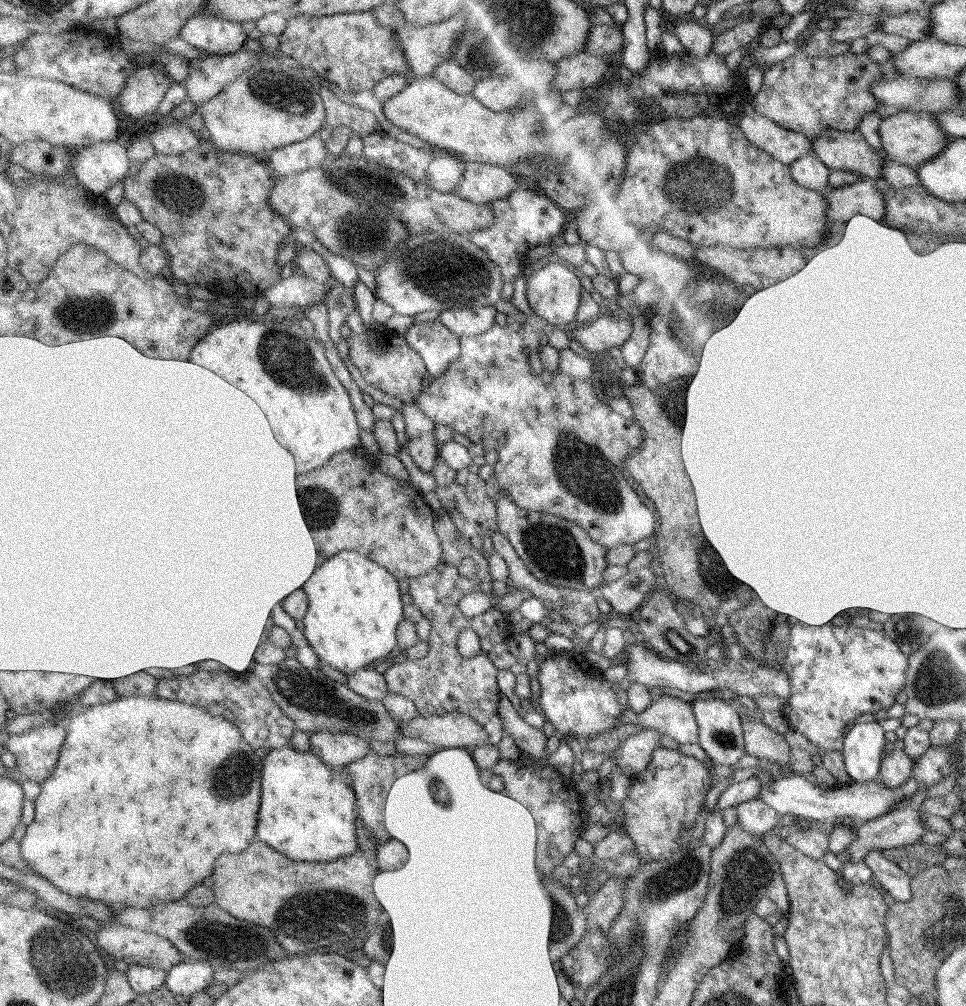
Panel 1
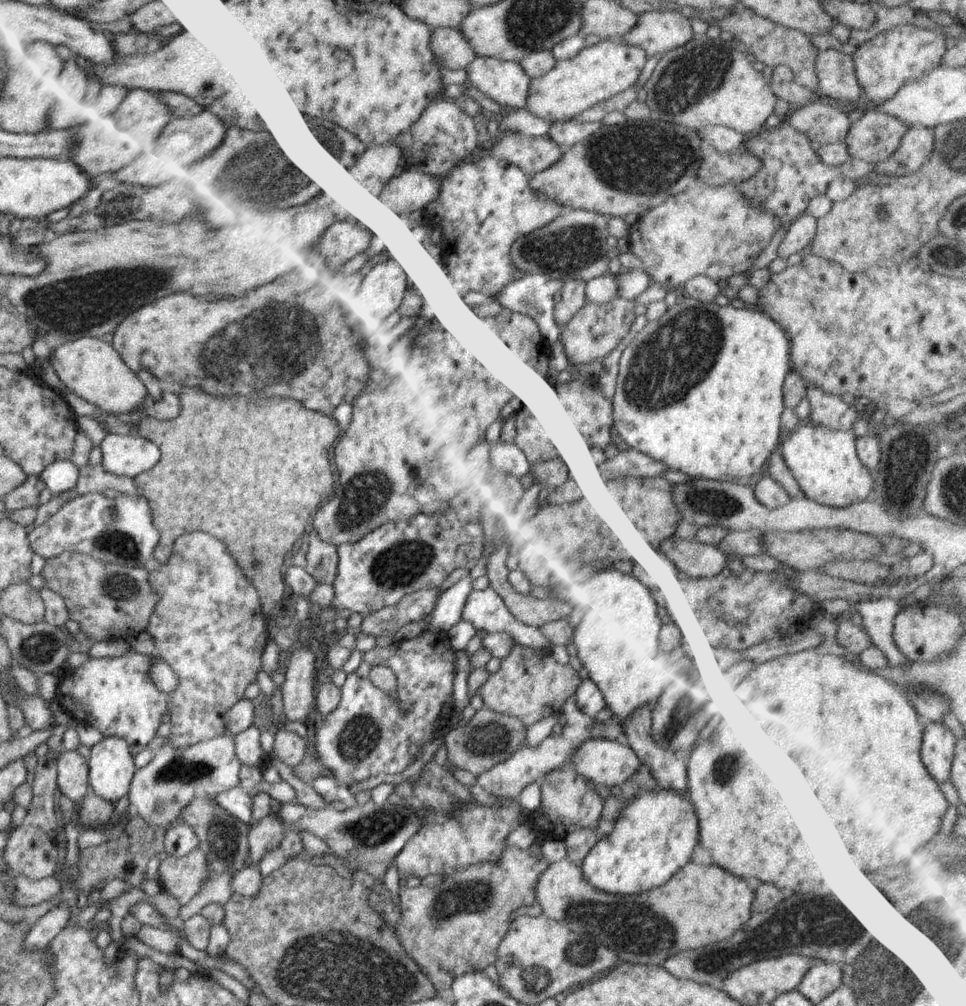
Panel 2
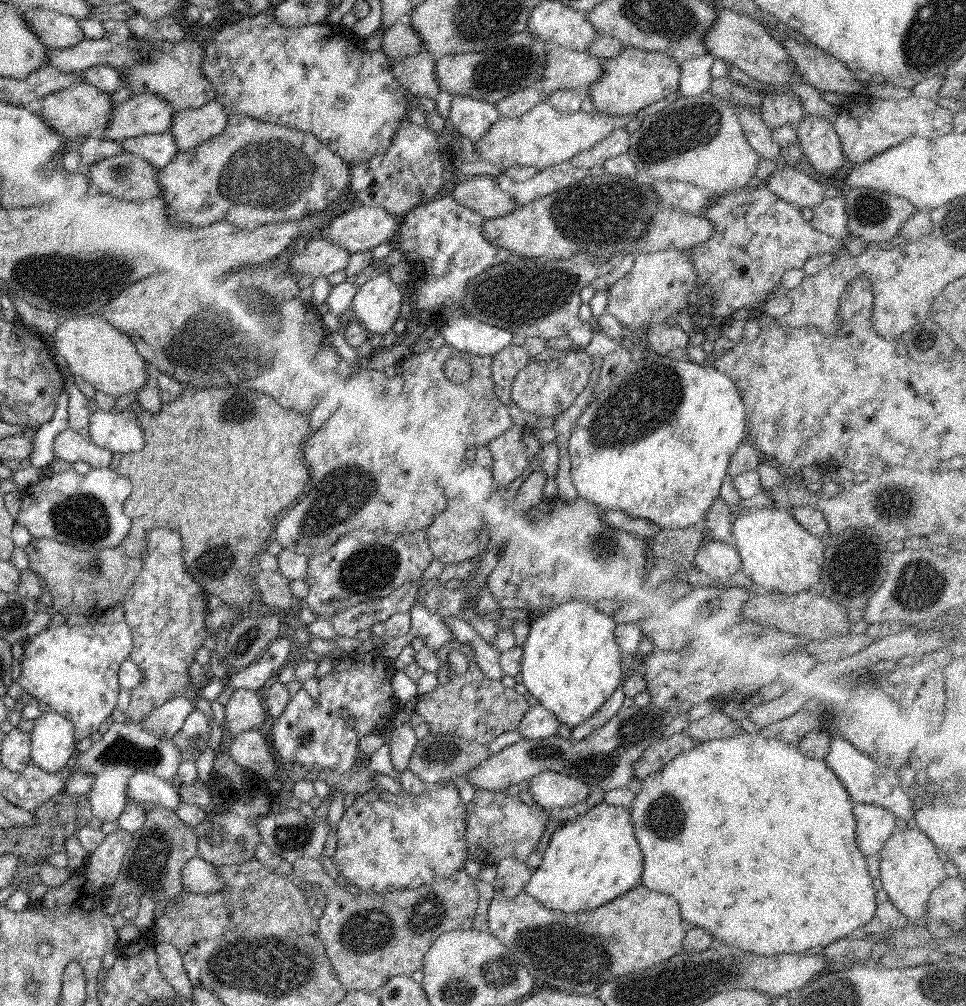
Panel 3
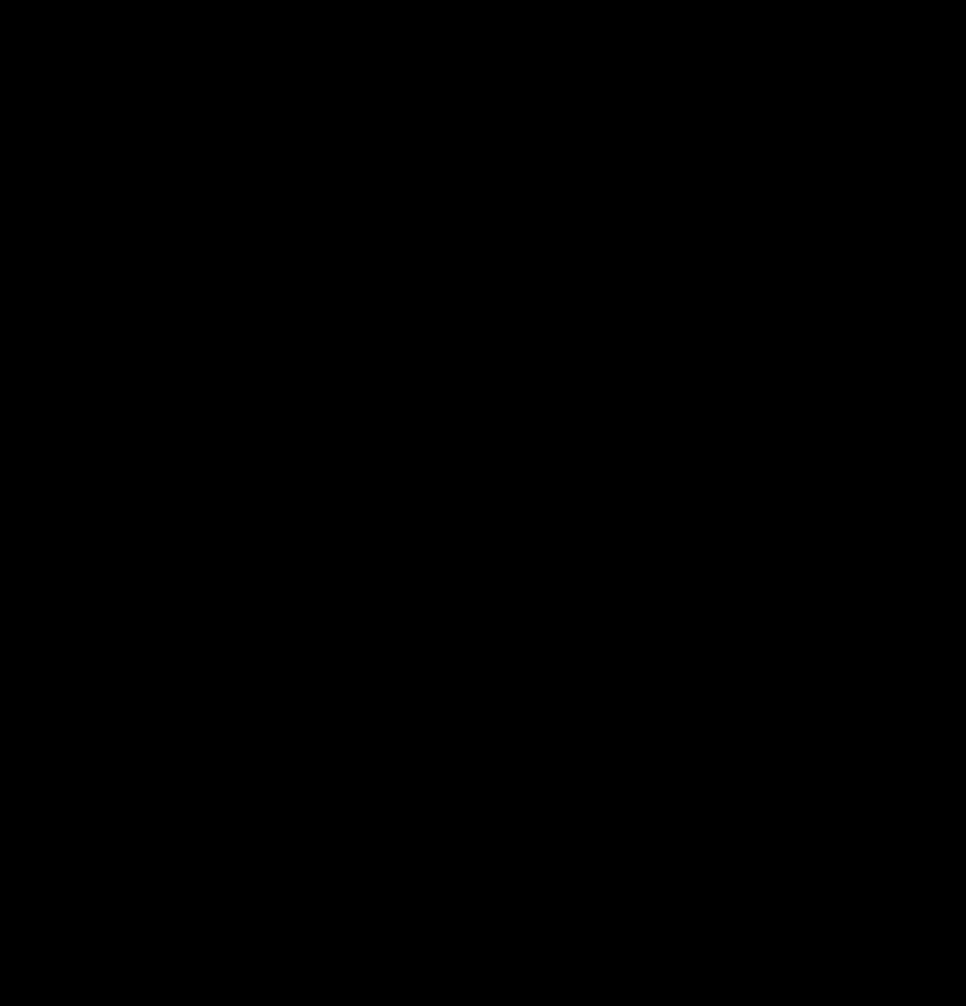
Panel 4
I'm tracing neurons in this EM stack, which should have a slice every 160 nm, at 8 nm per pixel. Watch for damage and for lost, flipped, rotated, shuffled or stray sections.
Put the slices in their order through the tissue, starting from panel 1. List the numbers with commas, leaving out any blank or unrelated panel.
1, 3, 2

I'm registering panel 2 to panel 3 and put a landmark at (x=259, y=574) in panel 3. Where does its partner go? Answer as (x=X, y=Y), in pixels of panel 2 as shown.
(x=294, y=582)

